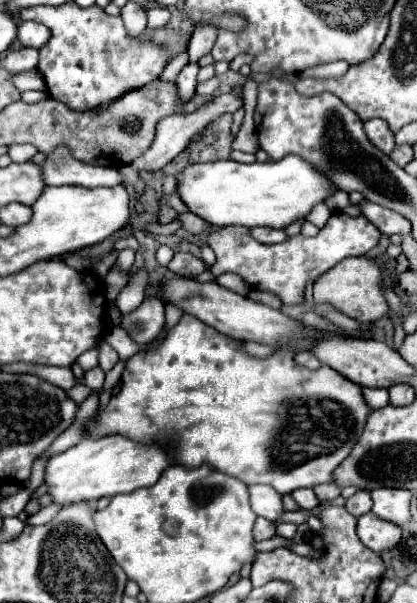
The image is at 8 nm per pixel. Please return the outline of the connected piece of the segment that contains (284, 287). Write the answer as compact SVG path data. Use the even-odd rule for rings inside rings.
M344 212L332 214L326 226L318 232L318 236L308 238L296 234L280 244L260 244L252 238L250 228L246 226L224 226L214 228L208 236L208 246L218 258L210 270L214 276L220 276L224 272L236 272L252 288L274 292L282 298L284 304L300 304L304 300L304 288L310 278L322 276L326 270L330 270L348 256L366 254L378 244L378 238L380 230L366 216L354 218Z

